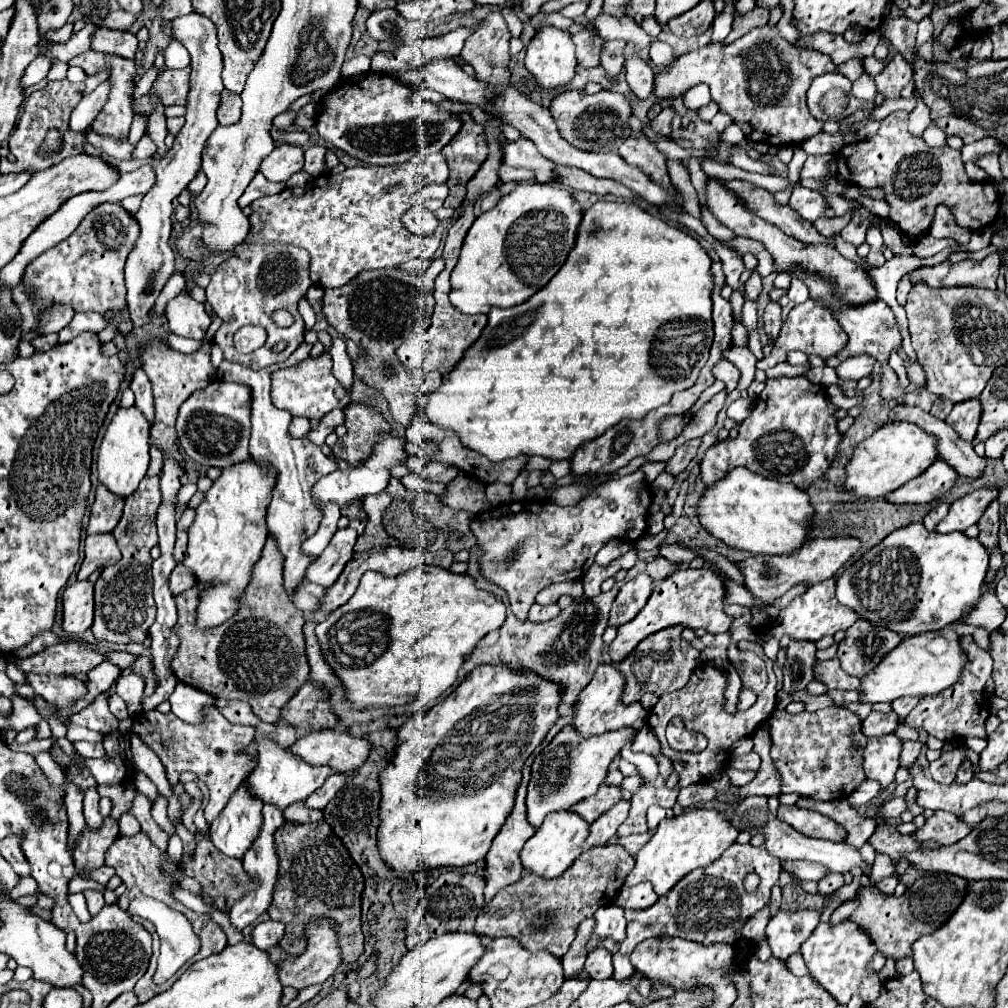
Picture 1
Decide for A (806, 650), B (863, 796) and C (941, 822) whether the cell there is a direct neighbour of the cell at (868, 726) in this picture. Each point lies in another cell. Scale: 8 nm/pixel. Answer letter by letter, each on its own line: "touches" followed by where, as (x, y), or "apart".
A: apart
B: apart
C: apart

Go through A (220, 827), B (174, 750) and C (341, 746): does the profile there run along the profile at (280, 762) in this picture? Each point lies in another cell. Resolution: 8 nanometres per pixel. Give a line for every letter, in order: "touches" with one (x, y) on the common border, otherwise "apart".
A: touches (252, 796)
B: touches (254, 769)
C: touches (308, 763)

